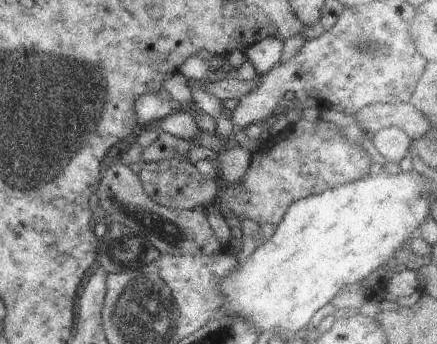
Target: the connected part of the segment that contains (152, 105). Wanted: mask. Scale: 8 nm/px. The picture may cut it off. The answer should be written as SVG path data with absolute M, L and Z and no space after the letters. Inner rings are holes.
M153 90L152 93L142 94L133 105L133 113L137 117L138 125L150 125L152 121L158 121L171 113L172 109L180 109L180 106L165 90Z

